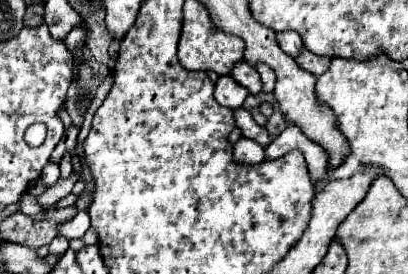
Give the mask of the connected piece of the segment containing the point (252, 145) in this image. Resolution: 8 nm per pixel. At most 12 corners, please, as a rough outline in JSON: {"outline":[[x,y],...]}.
{"outline":[[241,137],[233,155],[237,163],[265,161],[265,149]]}

